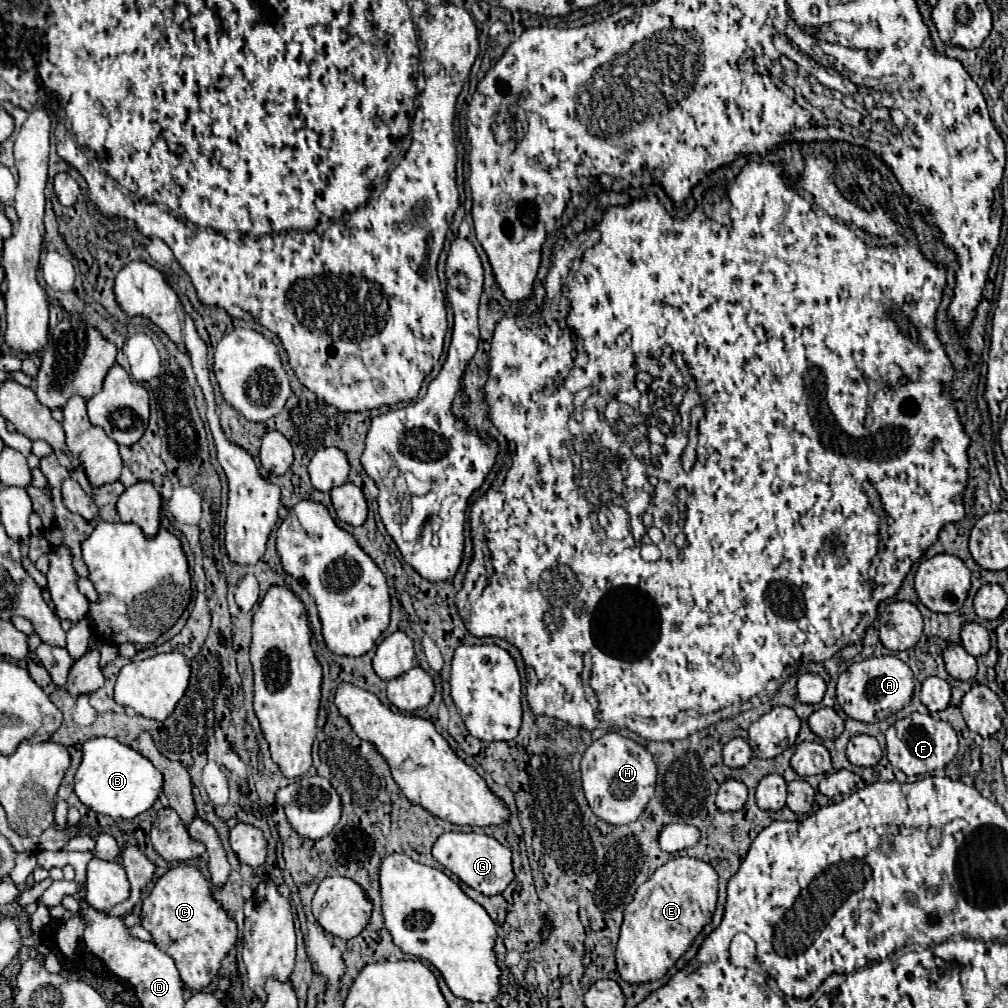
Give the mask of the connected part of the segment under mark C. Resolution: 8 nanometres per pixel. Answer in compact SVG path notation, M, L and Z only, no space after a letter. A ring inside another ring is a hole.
M179 864L167 870L155 882L155 888L143 900L141 918L141 926L147 928L153 934L153 942L175 960L181 980L191 990L211 984L219 972L221 960L237 942L235 920L213 898L211 884L203 872L189 864Z

